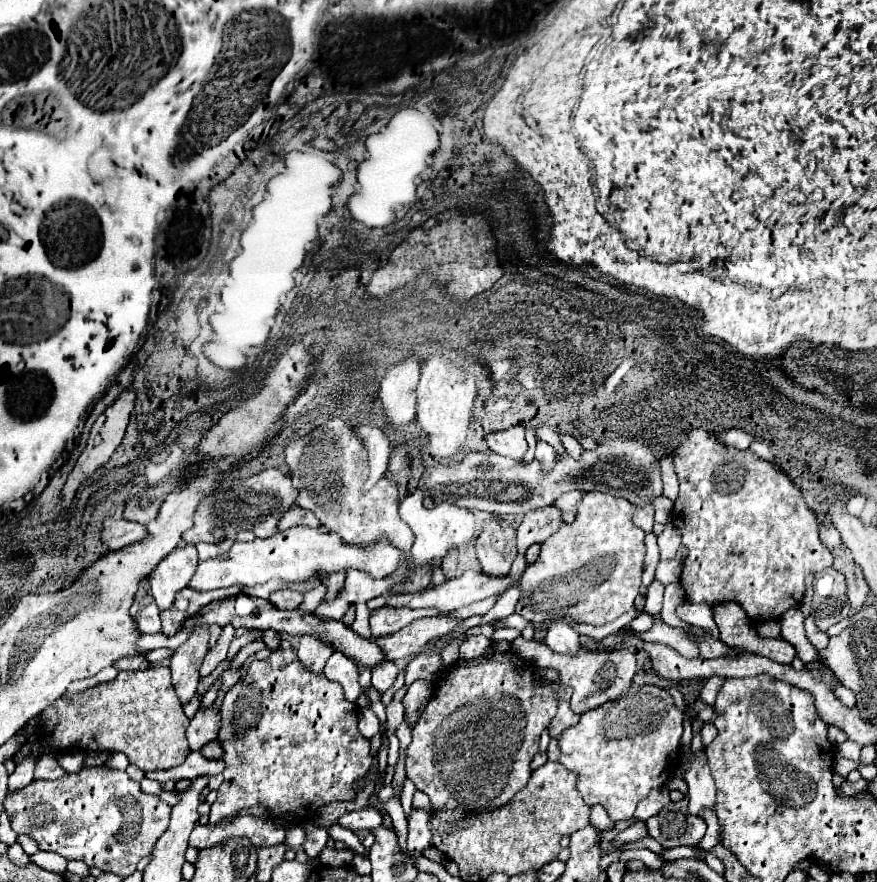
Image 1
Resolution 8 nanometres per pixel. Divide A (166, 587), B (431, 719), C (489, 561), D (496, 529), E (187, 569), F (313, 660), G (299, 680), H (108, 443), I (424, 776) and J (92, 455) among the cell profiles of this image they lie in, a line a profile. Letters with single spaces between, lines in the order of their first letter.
A E
B I
C D
F
G
H J

